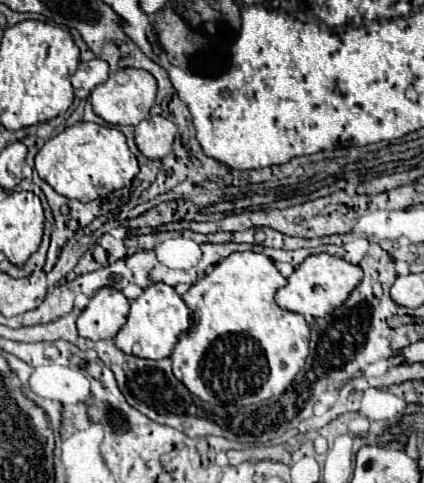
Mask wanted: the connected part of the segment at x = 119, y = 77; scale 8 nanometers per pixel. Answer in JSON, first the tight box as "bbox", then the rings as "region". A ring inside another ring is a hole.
{"bbox":[91,69,157,125],"region":[[[119,69],[109,79],[91,91],[93,111],[111,125],[137,125],[149,117],[149,109],[155,103],[157,81],[145,69]]]}

